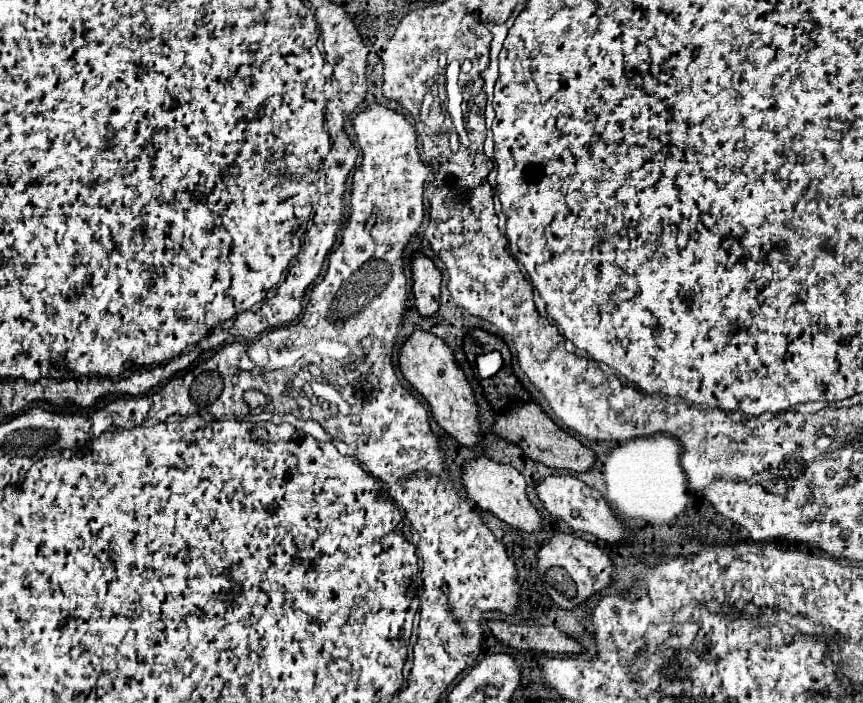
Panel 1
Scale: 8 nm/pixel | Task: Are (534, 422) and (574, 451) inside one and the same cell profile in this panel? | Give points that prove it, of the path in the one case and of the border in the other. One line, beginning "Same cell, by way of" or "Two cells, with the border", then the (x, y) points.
Same cell, by way of (551, 441)

